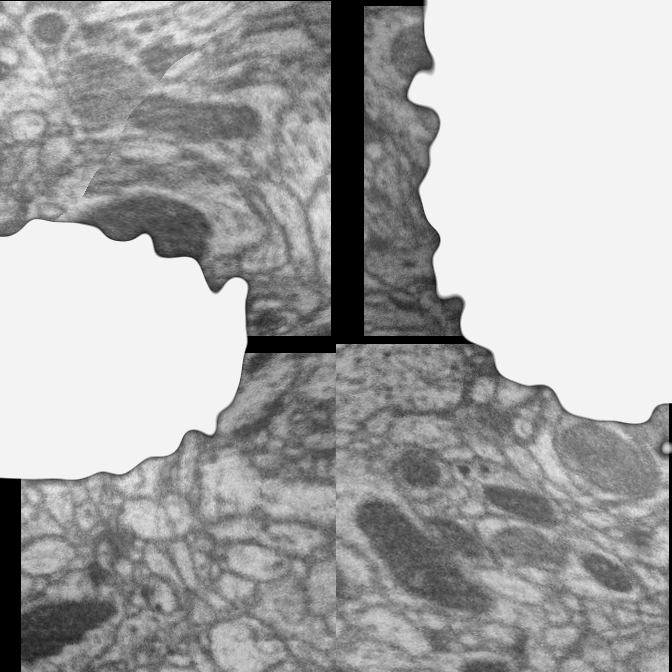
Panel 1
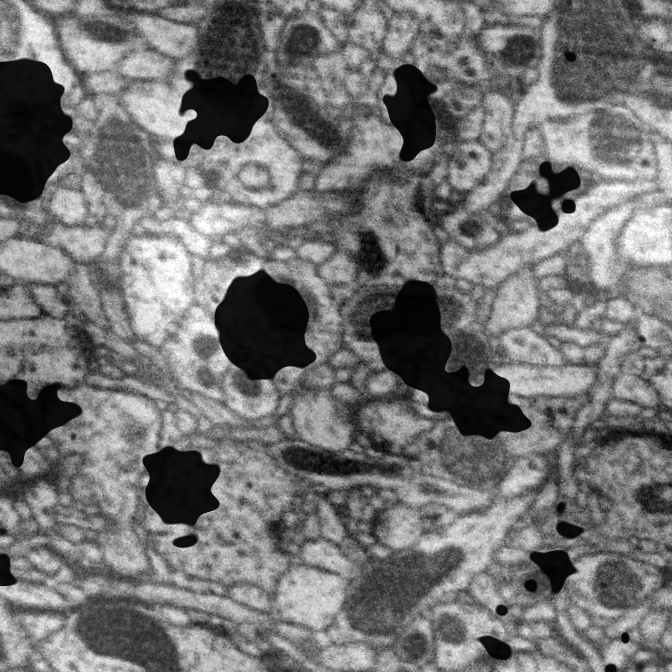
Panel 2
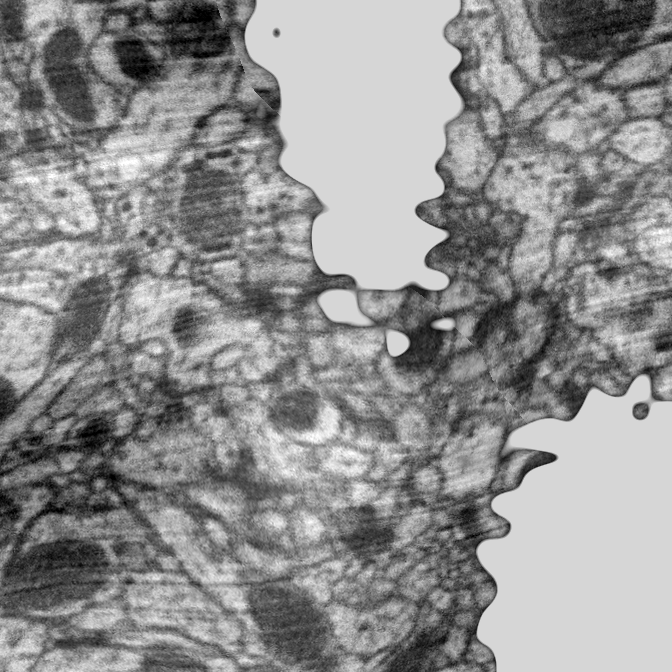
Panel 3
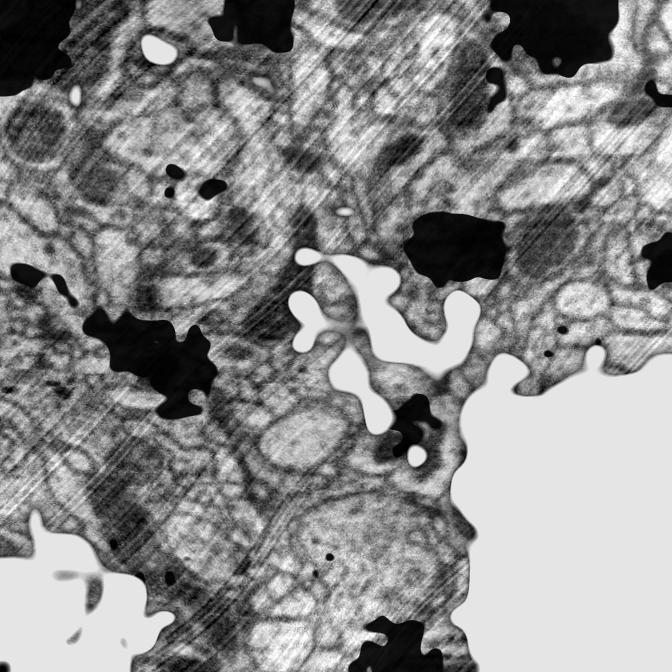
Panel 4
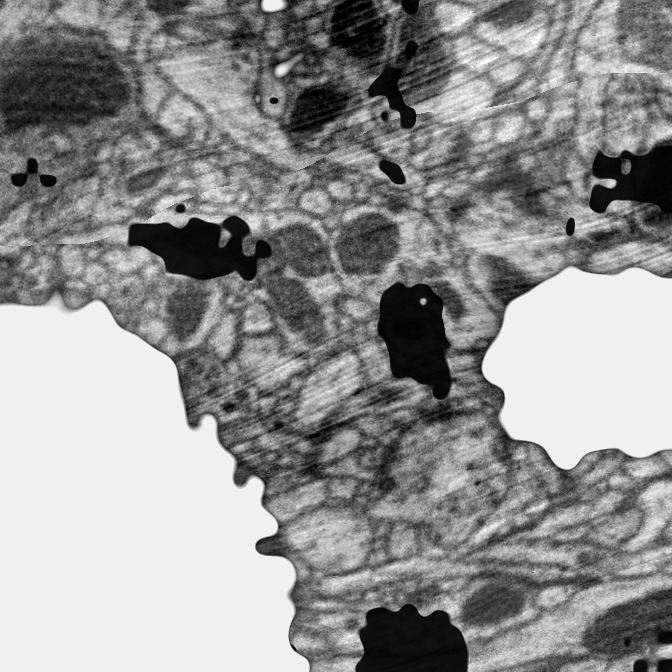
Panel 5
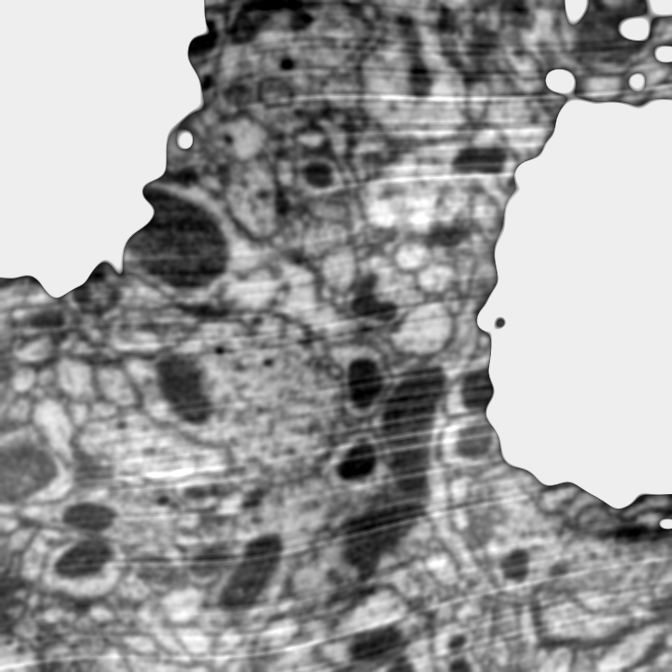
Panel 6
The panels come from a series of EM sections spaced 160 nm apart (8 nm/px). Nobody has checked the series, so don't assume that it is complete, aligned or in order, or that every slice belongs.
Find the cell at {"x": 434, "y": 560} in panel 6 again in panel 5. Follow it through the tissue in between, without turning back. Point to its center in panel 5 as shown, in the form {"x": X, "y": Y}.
{"x": 281, "y": 508}

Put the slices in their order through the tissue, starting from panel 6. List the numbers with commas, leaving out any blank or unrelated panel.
6, 1, 3, 4, 2, 5

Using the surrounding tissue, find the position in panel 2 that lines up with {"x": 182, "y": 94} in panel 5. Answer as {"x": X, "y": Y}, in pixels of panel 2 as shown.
{"x": 472, "y": 154}

